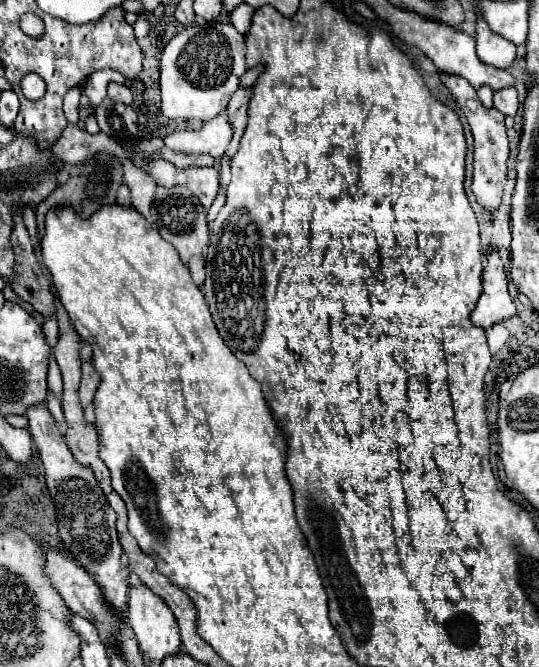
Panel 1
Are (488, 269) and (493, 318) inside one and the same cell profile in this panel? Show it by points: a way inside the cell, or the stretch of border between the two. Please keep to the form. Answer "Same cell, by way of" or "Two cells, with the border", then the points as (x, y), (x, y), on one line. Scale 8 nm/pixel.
Same cell, by way of (494, 317)

